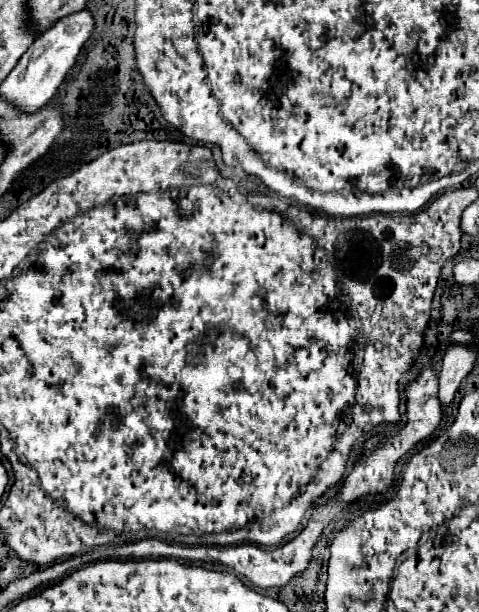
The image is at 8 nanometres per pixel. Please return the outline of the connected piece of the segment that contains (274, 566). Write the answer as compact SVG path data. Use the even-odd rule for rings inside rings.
M304 527L300 535L296 535L292 541L288 541L282 547L276 549L266 549L266 555L260 547L256 545L240 545L238 547L238 573L246 575L246 579L250 583L254 583L256 587L284 587L294 575L302 573L308 567L308 561L312 557L312 547L318 539L318 535L322 533L322 527Z

